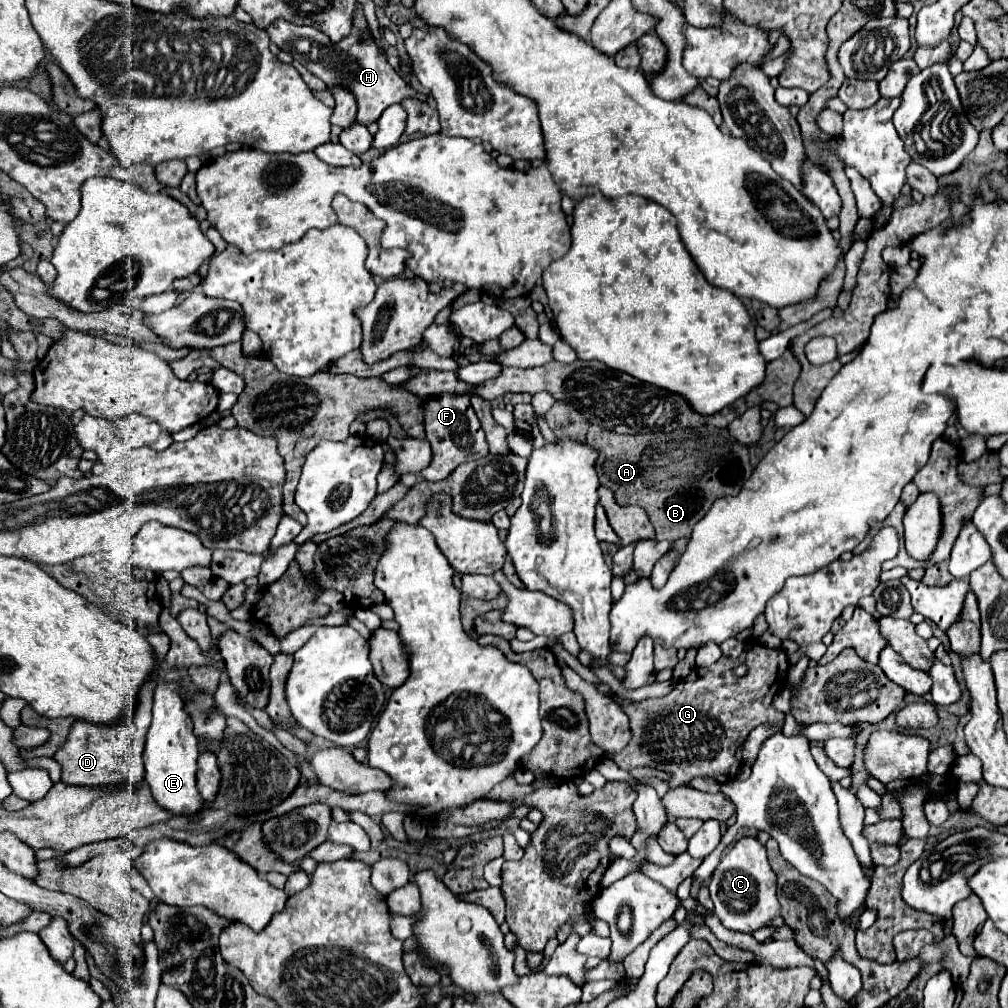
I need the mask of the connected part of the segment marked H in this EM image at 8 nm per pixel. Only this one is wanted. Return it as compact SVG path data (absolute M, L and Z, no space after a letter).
M283 18L275 20L269 28L265 28L271 42L277 44L283 52L291 54L297 62L301 62L305 68L309 68L317 78L321 78L329 88L333 86L345 86L349 88L357 98L357 120L361 124L377 122L383 110L391 104L399 104L403 98L415 96L421 101L426 101L427 96L417 92L413 86L409 86L387 62L387 56L379 52L375 40L369 34L359 34L355 28L351 30L349 38L341 40L339 44L333 44L325 34L321 34L317 28L309 26L297 26Z

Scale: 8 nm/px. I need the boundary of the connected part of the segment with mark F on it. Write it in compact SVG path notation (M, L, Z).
M443 394L429 398L425 406L425 432L427 440L431 442L431 464L421 470L421 476L429 482L441 482L445 480L459 464L485 458L489 454L485 432L481 430L479 418L469 402L469 396L453 396Z

